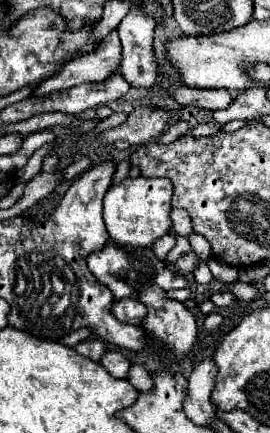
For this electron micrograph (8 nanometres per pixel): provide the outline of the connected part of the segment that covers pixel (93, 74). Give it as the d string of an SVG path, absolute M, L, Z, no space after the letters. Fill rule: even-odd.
M110 32L104 42L98 46L94 54L86 54L82 58L76 58L64 66L64 70L56 76L34 88L30 98L38 98L44 94L52 94L56 90L66 90L84 82L100 82L104 78L110 78L118 64L120 64L120 40L118 32Z

